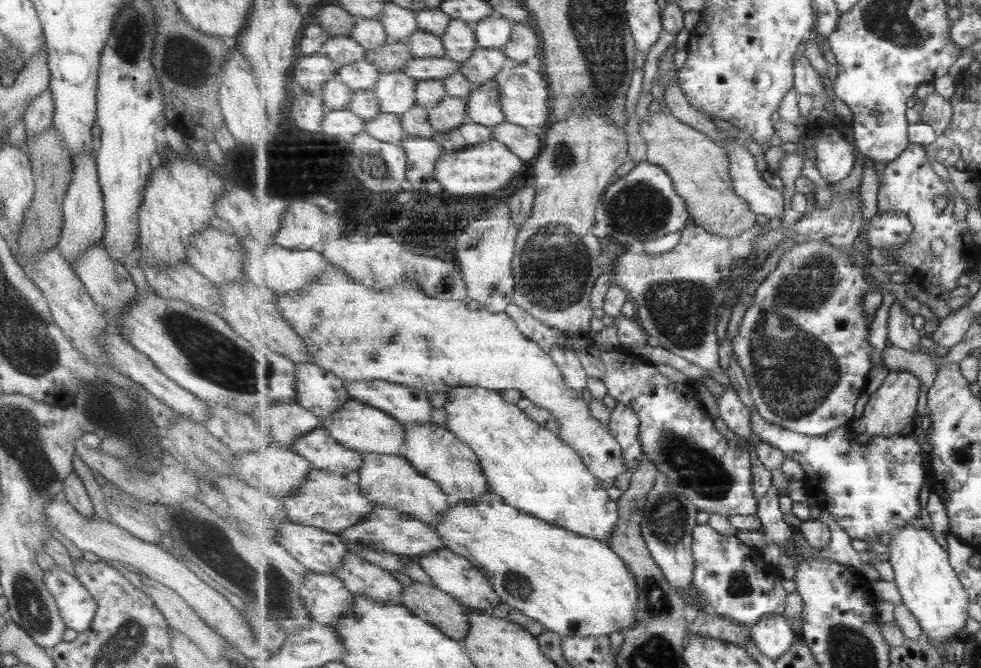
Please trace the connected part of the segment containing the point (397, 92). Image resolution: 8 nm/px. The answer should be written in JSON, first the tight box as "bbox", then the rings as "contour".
{"bbox":[376,74,416,115],"contour":[[[381,74],[376,89],[382,112],[403,115],[416,104],[416,81],[407,74]]]}

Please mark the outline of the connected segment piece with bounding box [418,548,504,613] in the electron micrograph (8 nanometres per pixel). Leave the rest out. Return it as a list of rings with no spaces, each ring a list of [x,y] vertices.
[[[447,548],[439,549],[429,555],[422,555],[418,561],[422,570],[432,579],[434,586],[456,597],[468,610],[473,609],[487,613],[495,606],[504,603],[484,572],[481,572],[471,561],[465,560],[463,556],[459,556]]]

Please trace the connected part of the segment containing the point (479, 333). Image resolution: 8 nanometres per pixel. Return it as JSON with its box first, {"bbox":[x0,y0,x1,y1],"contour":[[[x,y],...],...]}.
{"bbox":[276,263,632,489],"contour":[[[330,263],[318,280],[303,291],[276,296],[279,310],[305,339],[314,356],[313,362],[342,378],[345,383],[360,380],[385,380],[393,384],[421,387],[427,392],[447,392],[447,388],[471,386],[502,391],[517,389],[522,396],[550,410],[559,421],[558,435],[581,455],[587,468],[607,489],[619,474],[632,472],[624,463],[624,449],[615,436],[590,411],[581,396],[568,387],[556,361],[517,328],[506,312],[489,312],[465,301],[438,300],[421,291],[417,284],[398,284],[385,291],[369,288],[352,280],[345,269]]]}

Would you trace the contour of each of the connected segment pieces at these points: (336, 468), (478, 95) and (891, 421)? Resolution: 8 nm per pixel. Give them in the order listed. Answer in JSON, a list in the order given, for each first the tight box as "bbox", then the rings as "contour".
[{"bbox":[292,426,365,477],"contour":[[[321,426],[313,432],[308,432],[301,438],[298,438],[292,449],[309,460],[315,469],[329,473],[336,473],[345,477],[347,474],[351,474],[351,472],[359,474],[361,469],[363,469],[365,462],[364,453],[356,452],[355,450],[343,446],[329,434],[329,431],[325,426]]]},{"bbox":[468,79,506,128],"contour":[[[494,79],[485,85],[475,86],[468,101],[468,116],[475,123],[493,128],[506,121],[500,84]]]},{"bbox":[850,370,919,437],"contour":[[[894,370],[888,373],[883,384],[870,395],[870,402],[865,407],[860,419],[855,418],[850,429],[855,434],[869,434],[882,437],[901,435],[903,428],[913,422],[917,416],[917,400],[919,400],[919,378],[909,371]]]}]

